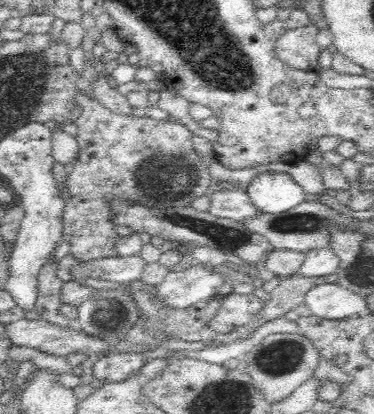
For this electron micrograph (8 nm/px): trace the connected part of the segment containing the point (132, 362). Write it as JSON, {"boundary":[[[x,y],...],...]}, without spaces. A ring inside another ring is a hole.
{"boundary":[[[113,353],[94,363],[93,376],[96,383],[121,381],[136,372],[146,361],[142,353]]]}

